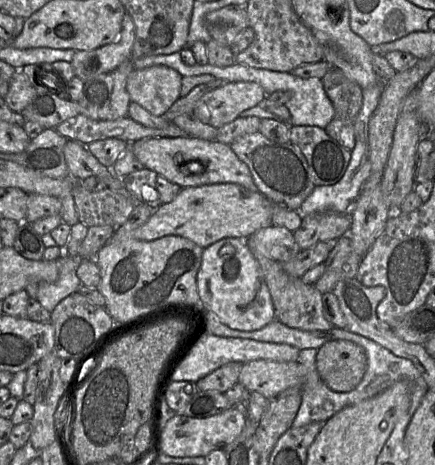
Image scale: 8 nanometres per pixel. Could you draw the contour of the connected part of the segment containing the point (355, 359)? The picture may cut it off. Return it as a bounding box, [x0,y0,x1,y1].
[316,340,367,392]

